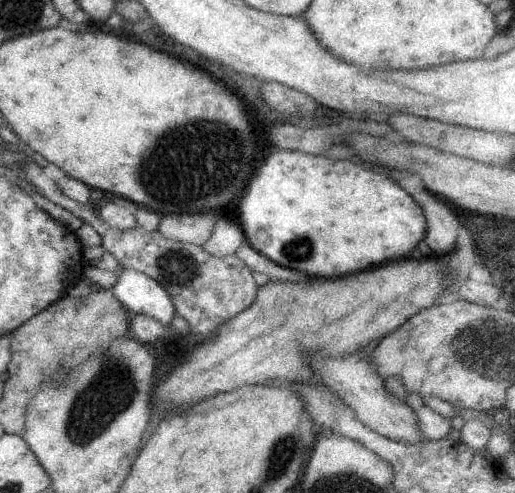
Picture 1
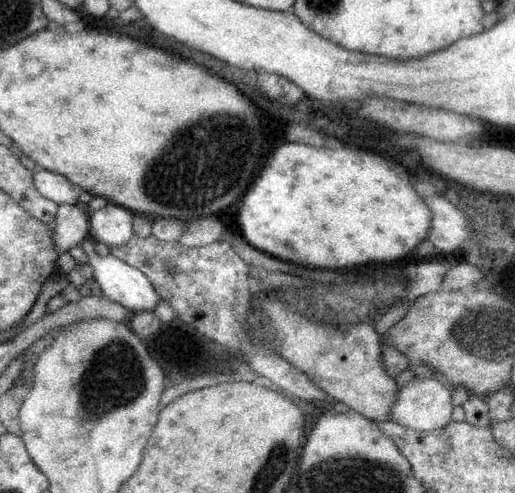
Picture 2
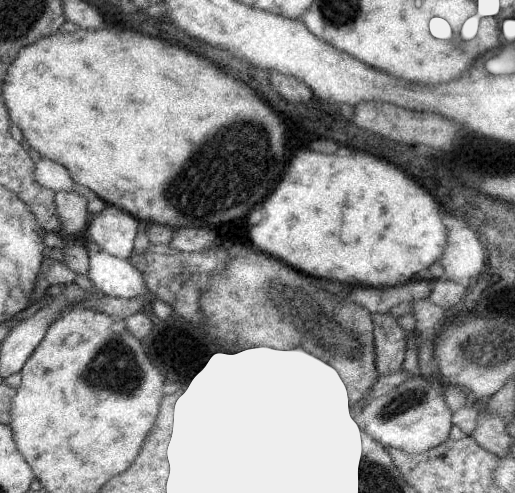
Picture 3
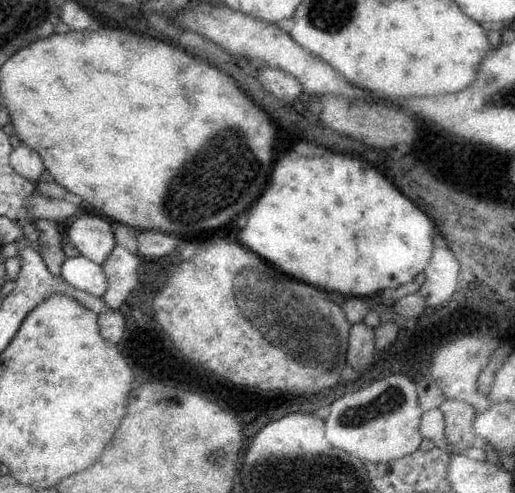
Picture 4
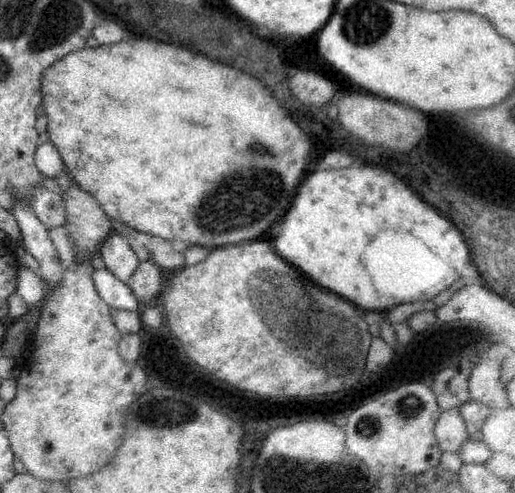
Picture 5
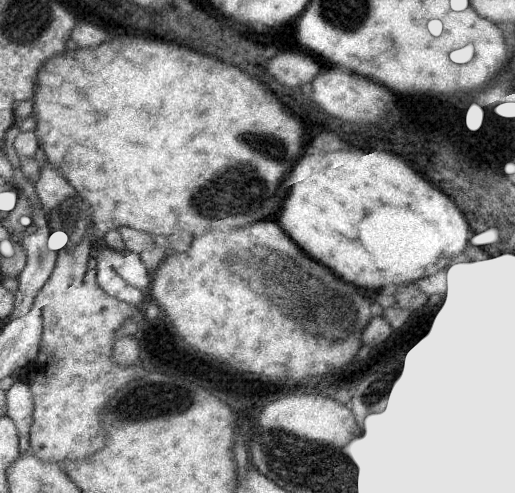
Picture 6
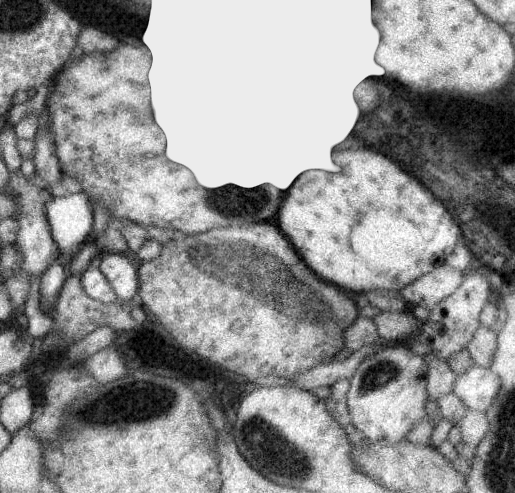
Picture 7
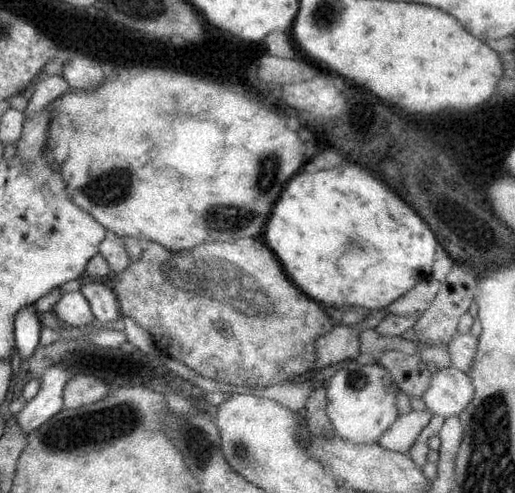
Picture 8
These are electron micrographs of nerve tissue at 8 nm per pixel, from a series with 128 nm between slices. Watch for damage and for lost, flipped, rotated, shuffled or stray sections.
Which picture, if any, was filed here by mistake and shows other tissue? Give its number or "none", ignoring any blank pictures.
none

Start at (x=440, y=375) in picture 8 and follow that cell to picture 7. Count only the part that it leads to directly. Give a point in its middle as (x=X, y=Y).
(x=477, y=388)

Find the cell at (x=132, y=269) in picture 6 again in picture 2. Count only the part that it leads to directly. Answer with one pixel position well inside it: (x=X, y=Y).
(x=113, y=225)

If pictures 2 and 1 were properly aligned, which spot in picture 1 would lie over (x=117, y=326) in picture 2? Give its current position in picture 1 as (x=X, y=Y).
(x=118, y=326)

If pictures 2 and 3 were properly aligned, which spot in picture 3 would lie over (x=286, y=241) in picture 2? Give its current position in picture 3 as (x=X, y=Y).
(x=290, y=248)

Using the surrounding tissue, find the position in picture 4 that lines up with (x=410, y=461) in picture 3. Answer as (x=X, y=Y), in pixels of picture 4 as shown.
(x=382, y=469)

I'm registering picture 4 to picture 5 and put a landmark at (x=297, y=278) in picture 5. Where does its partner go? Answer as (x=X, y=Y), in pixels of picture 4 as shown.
(x=272, y=266)

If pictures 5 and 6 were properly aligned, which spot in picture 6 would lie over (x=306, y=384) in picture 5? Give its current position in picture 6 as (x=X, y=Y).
(x=313, y=365)

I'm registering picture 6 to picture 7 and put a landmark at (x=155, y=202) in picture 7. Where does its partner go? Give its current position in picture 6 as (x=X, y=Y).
(x=149, y=205)

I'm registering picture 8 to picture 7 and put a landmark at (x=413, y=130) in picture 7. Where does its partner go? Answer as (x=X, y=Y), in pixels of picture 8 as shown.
(x=398, y=145)

